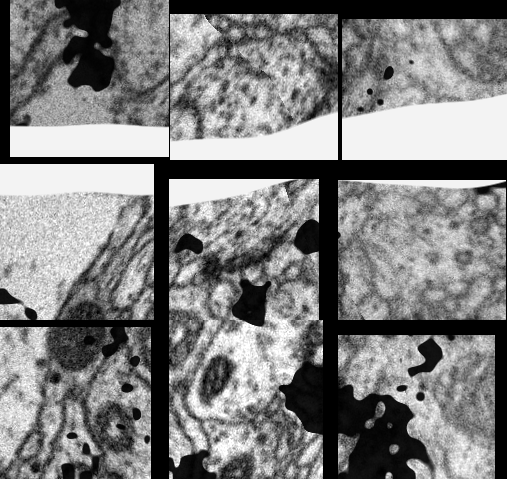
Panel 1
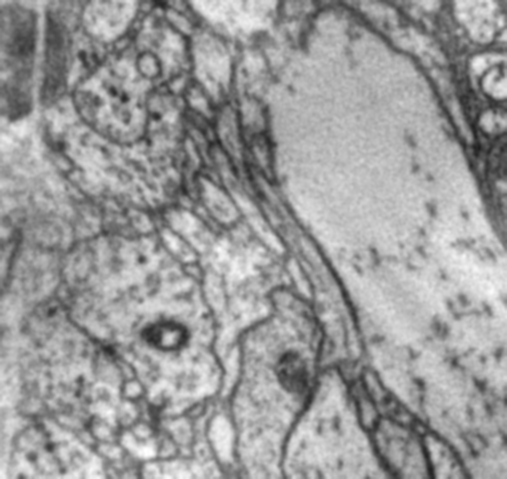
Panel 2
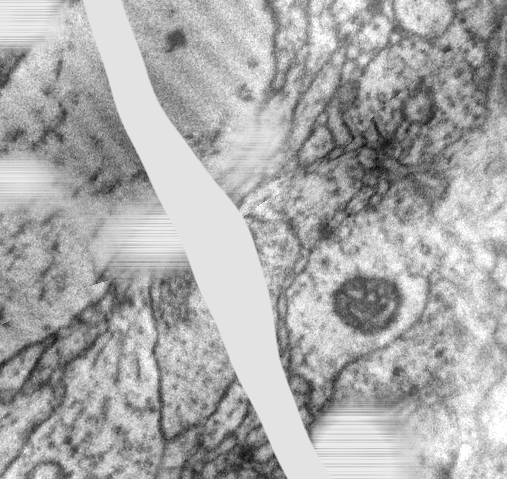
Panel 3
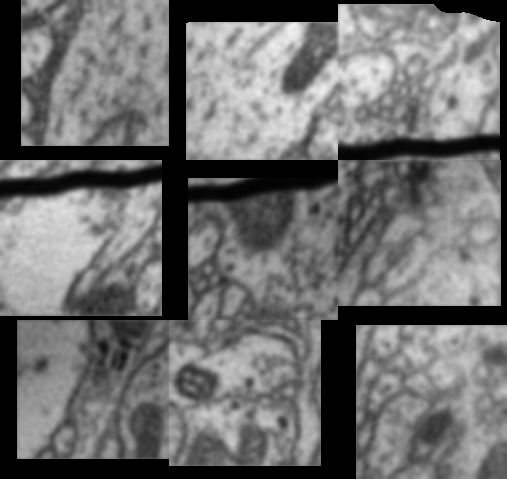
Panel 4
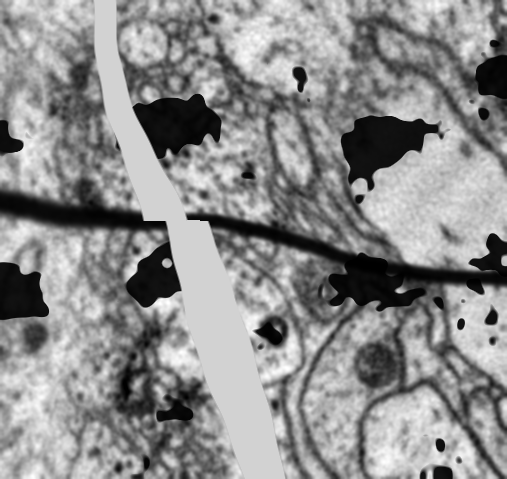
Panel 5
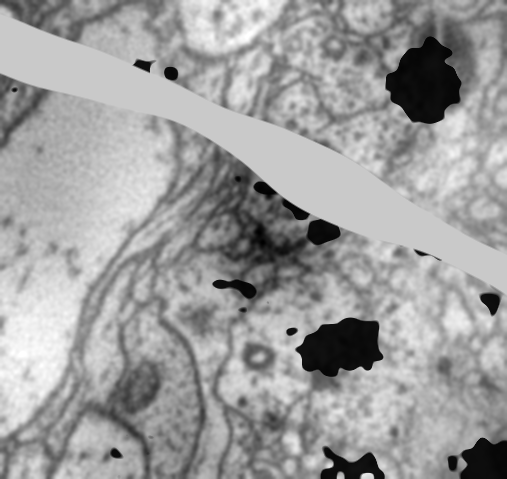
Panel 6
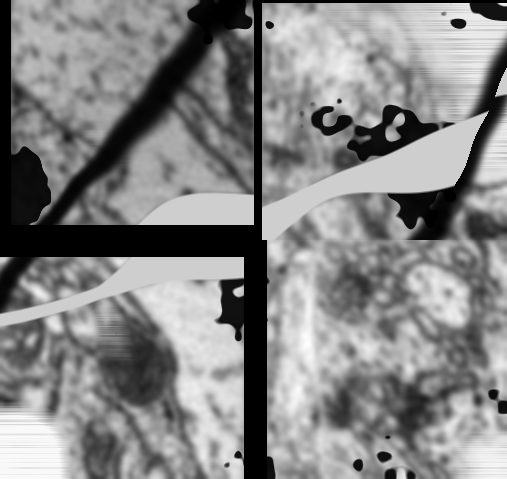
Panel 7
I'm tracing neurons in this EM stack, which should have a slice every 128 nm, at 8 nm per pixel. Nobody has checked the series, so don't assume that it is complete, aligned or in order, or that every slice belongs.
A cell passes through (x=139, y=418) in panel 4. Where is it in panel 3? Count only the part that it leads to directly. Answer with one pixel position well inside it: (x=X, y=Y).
(x=188, y=288)

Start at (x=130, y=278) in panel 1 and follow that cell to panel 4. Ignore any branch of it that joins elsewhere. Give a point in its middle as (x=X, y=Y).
(x=150, y=284)

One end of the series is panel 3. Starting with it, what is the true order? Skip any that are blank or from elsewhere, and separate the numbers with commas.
3, 2, 6, 5, 1, 7, 4

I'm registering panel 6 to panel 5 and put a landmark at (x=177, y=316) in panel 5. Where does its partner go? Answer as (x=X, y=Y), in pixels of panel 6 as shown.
(x=286, y=350)

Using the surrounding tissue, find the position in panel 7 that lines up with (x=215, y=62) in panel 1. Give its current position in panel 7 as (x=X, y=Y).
(x=27, y=115)

